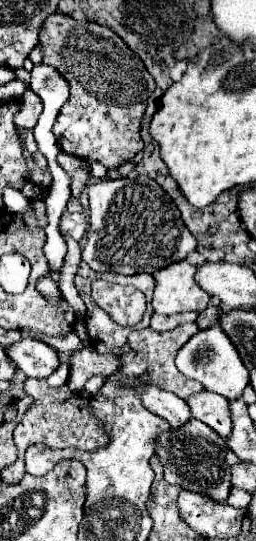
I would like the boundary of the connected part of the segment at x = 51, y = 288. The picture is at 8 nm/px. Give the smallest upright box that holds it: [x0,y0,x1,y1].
[35,274,61,300]

